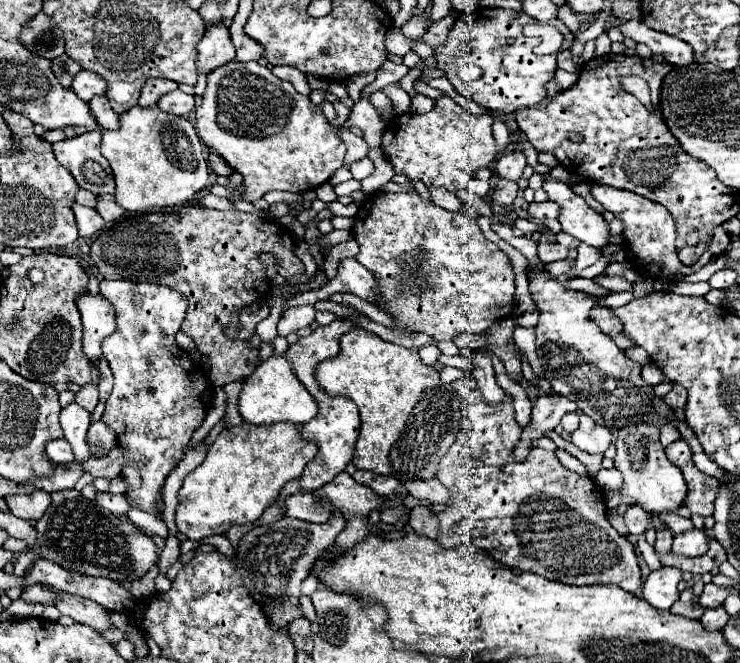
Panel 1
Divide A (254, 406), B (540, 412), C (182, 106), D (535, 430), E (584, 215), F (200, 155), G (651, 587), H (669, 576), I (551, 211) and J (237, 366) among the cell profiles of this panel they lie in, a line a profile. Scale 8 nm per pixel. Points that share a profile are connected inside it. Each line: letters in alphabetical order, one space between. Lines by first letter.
A
B D
C
E
F
G H
I
J

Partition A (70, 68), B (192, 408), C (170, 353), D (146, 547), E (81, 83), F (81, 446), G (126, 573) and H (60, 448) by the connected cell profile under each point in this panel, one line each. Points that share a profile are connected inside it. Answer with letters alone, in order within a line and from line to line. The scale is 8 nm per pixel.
A
B C
D G
E
F
H

